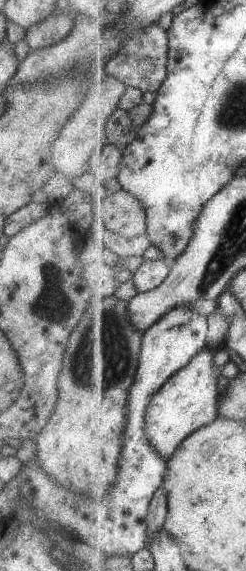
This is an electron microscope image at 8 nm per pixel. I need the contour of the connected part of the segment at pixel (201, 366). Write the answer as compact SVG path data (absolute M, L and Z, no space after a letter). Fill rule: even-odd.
M206 347L193 360L157 391L145 413L145 433L155 449L170 459L183 441L201 427L213 423L220 415L219 375L221 366L215 367L215 354Z

